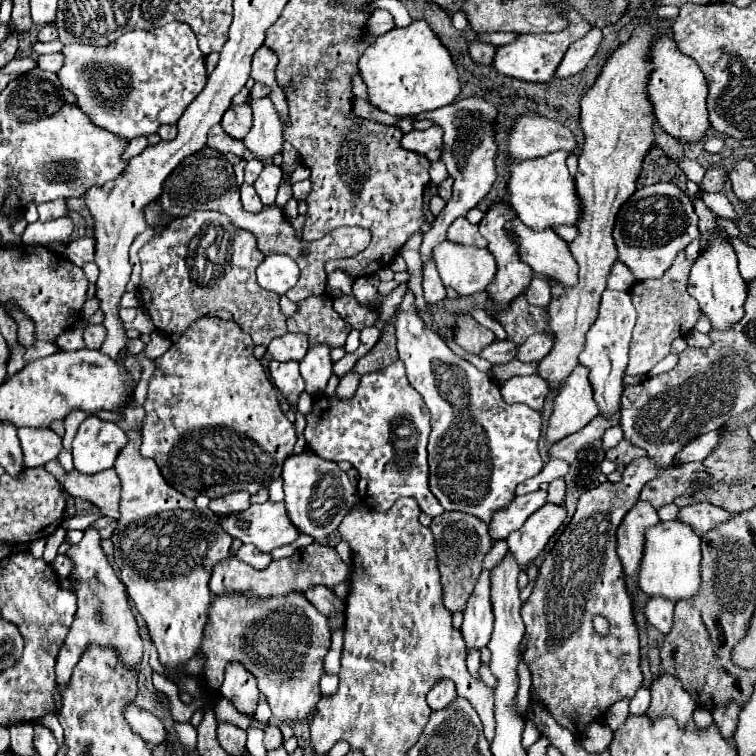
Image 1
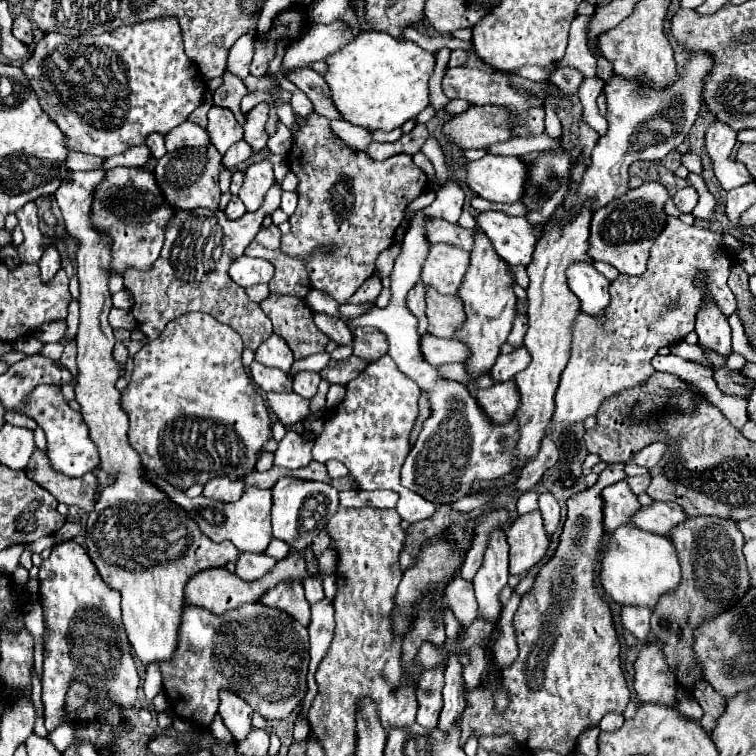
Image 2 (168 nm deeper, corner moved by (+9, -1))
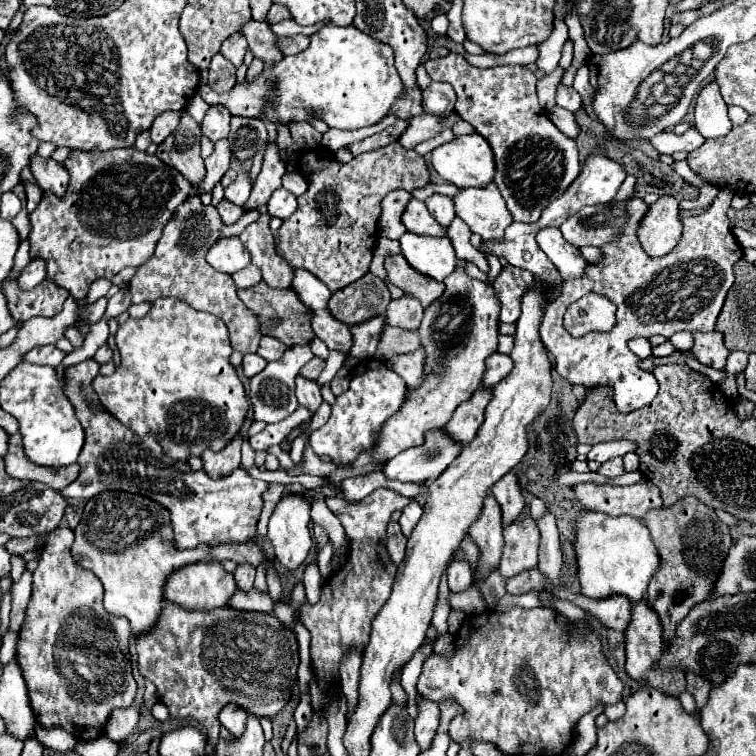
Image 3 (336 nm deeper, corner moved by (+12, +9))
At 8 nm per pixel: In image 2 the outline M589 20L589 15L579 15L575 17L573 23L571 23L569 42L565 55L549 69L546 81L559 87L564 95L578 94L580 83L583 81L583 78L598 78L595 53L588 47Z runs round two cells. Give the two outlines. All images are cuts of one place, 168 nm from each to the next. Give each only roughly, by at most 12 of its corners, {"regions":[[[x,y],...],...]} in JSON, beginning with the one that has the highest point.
{"regions":[[[589,15],[571,23],[565,55],[553,66],[569,66],[583,78],[598,78],[588,47]],[[553,66],[546,81],[564,95],[578,94],[583,75],[569,66]]]}

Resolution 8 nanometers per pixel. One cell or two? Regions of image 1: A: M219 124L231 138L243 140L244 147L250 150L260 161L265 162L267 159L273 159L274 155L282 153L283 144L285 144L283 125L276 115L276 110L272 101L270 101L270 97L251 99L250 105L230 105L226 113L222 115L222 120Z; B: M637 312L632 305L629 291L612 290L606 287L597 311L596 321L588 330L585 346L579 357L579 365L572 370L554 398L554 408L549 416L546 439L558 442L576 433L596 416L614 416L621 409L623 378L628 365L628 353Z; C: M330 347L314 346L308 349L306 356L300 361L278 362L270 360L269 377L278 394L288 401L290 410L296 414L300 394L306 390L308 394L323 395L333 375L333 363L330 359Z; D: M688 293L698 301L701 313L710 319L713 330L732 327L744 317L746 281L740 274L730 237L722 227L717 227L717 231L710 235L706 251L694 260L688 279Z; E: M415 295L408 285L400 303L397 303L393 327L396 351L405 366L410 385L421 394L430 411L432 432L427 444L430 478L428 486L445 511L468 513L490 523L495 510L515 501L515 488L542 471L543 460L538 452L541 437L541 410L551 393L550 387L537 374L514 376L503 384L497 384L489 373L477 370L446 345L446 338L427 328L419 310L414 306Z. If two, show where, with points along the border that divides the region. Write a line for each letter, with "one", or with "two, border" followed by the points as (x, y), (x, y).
A: two, border (250, 105), (252, 123), (243, 139)
B: two, border (579, 365), (583, 365), (588, 370), (588, 380), (591, 384), (593, 398), (601, 414)
C: two, border (299, 361), (298, 371), (303, 379), (305, 389)
D: one
E: two, border (499, 385), (499, 394), (508, 403), (522, 403), (540, 412)

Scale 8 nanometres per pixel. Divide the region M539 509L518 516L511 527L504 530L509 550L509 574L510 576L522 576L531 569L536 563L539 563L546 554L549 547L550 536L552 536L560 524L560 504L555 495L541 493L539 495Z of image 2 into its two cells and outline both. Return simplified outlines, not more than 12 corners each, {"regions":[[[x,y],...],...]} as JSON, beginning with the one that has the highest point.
{"regions":[[[549,491],[541,493],[538,508],[550,537],[560,524],[560,504]],[[541,510],[504,530],[510,576],[522,576],[549,547]]]}

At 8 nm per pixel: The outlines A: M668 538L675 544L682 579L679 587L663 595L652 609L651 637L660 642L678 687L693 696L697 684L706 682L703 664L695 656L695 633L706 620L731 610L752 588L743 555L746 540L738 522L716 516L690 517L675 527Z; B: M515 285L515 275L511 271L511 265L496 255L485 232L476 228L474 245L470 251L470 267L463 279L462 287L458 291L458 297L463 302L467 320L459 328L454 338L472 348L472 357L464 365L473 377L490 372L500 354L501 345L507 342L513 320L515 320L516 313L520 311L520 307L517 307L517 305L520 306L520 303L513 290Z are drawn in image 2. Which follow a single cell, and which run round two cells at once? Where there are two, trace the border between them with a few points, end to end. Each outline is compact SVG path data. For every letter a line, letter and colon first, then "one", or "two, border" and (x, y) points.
A: one
B: one

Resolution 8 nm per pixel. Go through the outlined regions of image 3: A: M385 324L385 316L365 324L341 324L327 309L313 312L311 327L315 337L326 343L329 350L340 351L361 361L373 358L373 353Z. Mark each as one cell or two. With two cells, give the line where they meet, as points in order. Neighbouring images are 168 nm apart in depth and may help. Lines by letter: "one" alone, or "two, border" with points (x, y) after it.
A: two, border (350, 326), (352, 343), (348, 354)

